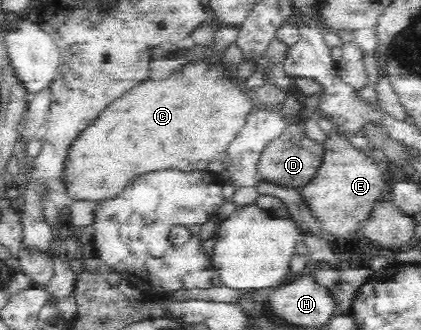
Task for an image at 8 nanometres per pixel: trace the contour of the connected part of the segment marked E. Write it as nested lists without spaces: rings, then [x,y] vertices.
[[[334,126],[323,144],[325,154],[321,168],[310,185],[300,188],[304,201],[315,218],[322,221],[329,239],[350,240],[361,233],[362,223],[370,218],[374,204],[388,195],[386,169],[376,164],[366,152],[356,150],[350,140]]]

